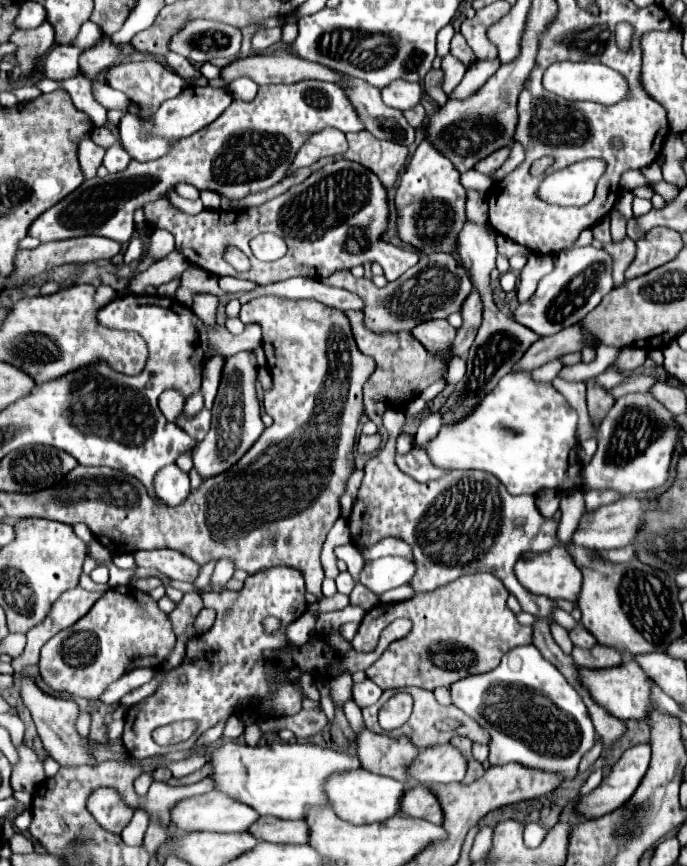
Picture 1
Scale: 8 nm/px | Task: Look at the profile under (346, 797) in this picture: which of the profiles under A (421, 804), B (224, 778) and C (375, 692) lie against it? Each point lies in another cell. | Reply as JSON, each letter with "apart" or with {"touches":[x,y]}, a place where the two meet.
{"A":{"touches":[402,798]},"B":{"touches":[334,774]},"C":"apart"}

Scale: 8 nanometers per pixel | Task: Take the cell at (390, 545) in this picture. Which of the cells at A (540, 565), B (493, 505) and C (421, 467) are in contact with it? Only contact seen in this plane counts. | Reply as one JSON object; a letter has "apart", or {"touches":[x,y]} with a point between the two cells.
{"A":"apart","B":{"touches":[393,536]},"C":"apart"}

